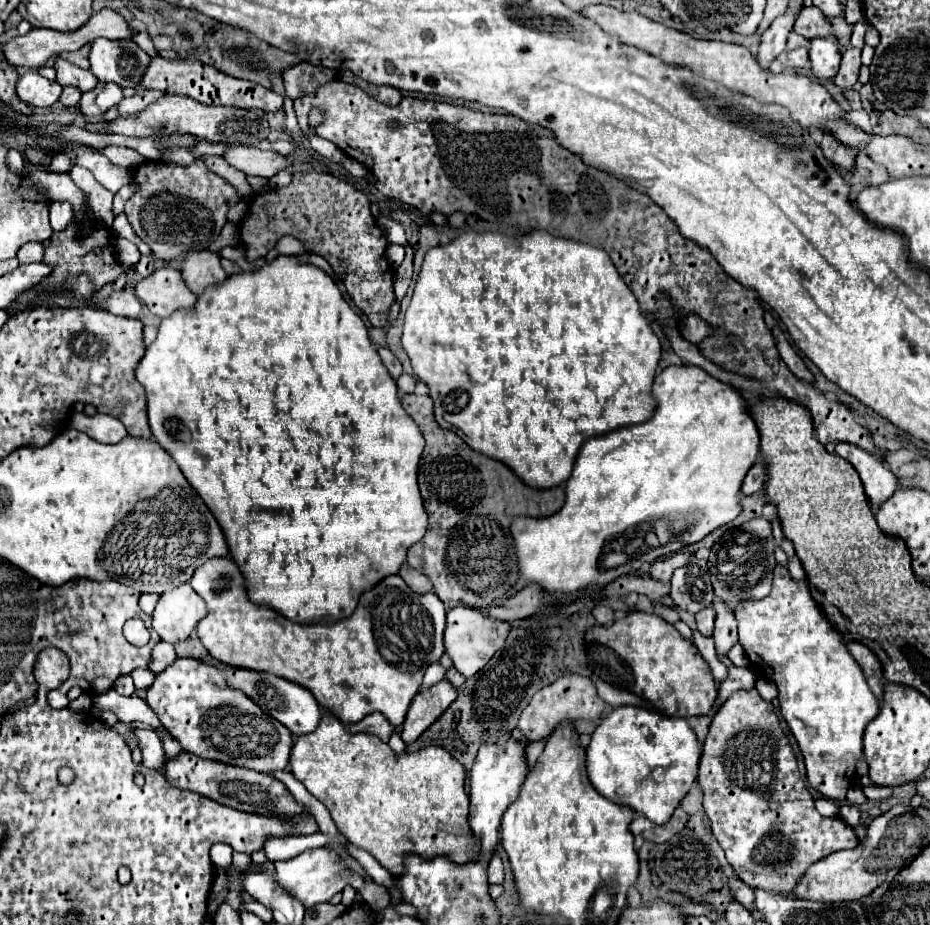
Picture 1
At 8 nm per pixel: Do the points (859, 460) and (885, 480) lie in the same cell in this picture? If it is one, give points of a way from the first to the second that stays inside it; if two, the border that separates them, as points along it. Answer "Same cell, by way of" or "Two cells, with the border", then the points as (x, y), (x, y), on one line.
Same cell, by way of (875, 465)

